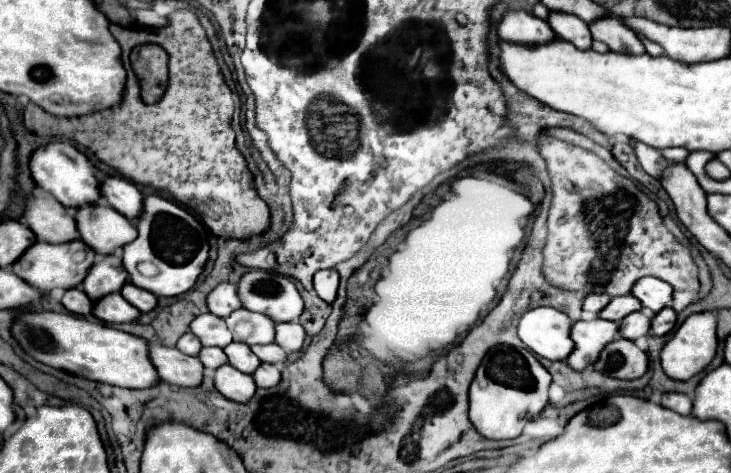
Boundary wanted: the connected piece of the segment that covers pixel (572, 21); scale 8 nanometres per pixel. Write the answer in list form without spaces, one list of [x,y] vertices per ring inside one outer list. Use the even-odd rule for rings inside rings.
[[[550,13],[548,23],[556,31],[556,35],[560,35],[562,39],[568,39],[574,47],[580,47],[584,51],[592,49],[592,35],[588,31],[588,25],[580,21],[576,15]]]

